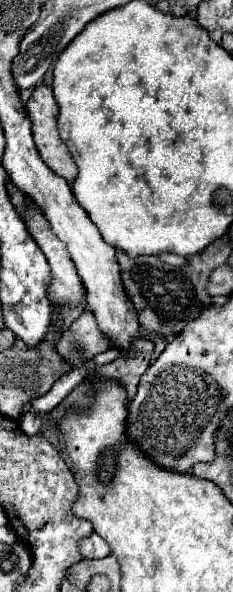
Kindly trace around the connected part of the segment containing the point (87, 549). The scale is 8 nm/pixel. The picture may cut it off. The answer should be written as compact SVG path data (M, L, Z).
M91 533L87 539L83 539L79 547L81 547L81 555L85 559L101 559L111 553L109 543L103 537L99 537L97 533Z

